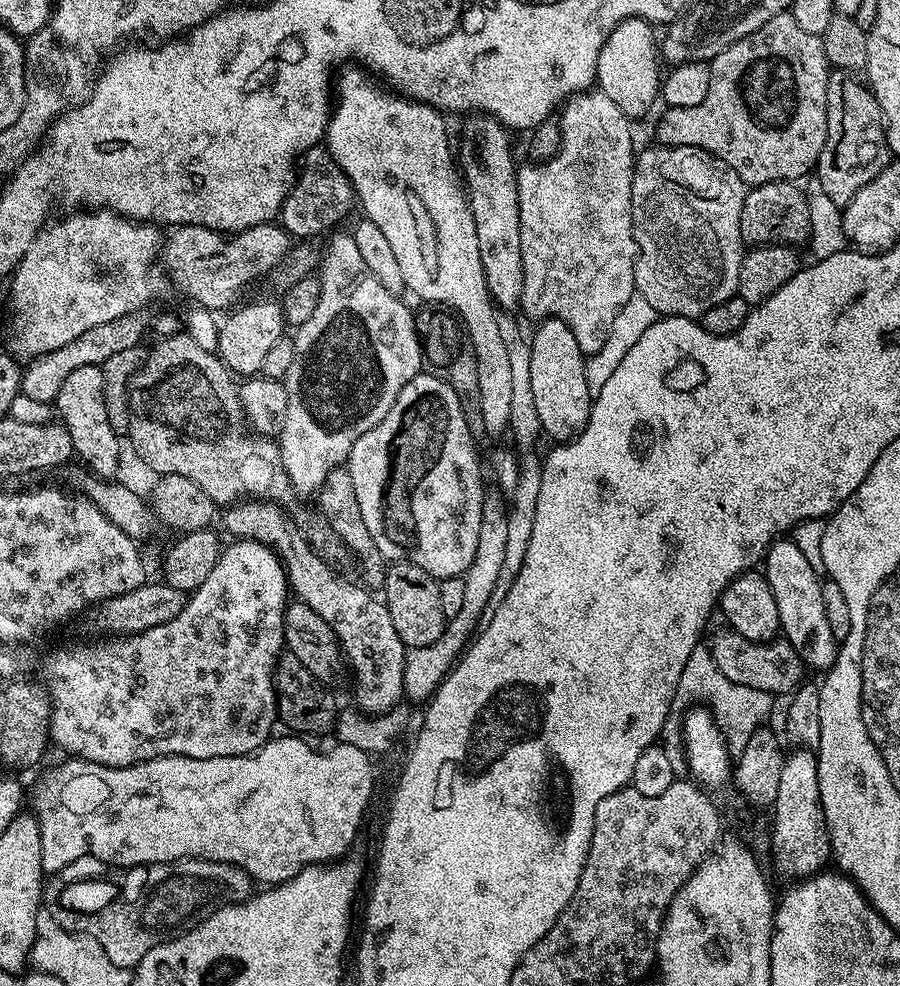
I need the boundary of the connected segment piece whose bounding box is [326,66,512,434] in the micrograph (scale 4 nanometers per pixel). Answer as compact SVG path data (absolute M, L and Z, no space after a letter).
M348 66L344 70L334 84L338 103L328 117L326 151L352 183L359 207L360 204L364 207L363 215L374 222L374 226L378 226L378 230L382 230L390 242L402 270L405 289L421 296L420 300L424 302L437 304L450 297L455 304L459 321L474 346L474 362L478 362L478 391L484 431L488 434L507 433L512 399L510 350L506 350L506 342L502 342L502 334L498 331L498 314L488 293L486 274L482 270L482 254L478 250L478 230L474 230L467 195L458 183L458 164L454 159L453 145L452 148L448 145L445 117L429 104L409 100L392 90L383 92L376 88L371 80L373 77L363 67Z

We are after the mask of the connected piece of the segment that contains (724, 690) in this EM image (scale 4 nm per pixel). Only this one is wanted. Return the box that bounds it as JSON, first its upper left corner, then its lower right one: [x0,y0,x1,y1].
[676,646,774,754]

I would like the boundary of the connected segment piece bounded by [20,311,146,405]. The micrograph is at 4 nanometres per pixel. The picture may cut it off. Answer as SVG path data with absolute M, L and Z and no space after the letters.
M143 311L131 312L112 322L102 322L102 326L94 326L94 330L86 330L86 334L78 334L74 342L66 342L66 346L58 346L58 350L36 357L23 369L20 378L21 393L29 395L37 402L51 405L56 399L58 390L62 390L62 382L66 382L66 378L70 378L70 374L78 370L78 366L101 365L112 354L137 347L141 343L140 335L144 330L146 332L144 315Z

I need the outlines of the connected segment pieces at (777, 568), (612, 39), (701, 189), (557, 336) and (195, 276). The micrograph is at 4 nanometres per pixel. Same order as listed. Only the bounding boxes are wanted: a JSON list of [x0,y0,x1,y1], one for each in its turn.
[[762,538,838,670],[597,17,662,120],[630,146,746,318],[530,320,594,442],[162,222,290,310]]

